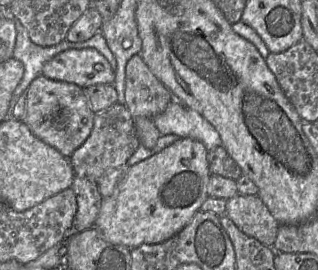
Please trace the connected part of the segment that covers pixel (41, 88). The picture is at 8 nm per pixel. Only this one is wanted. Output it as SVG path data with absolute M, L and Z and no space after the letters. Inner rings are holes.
M41 75L30 84L25 94L25 124L37 138L69 158L86 141L93 128L95 113L89 106L84 89Z

